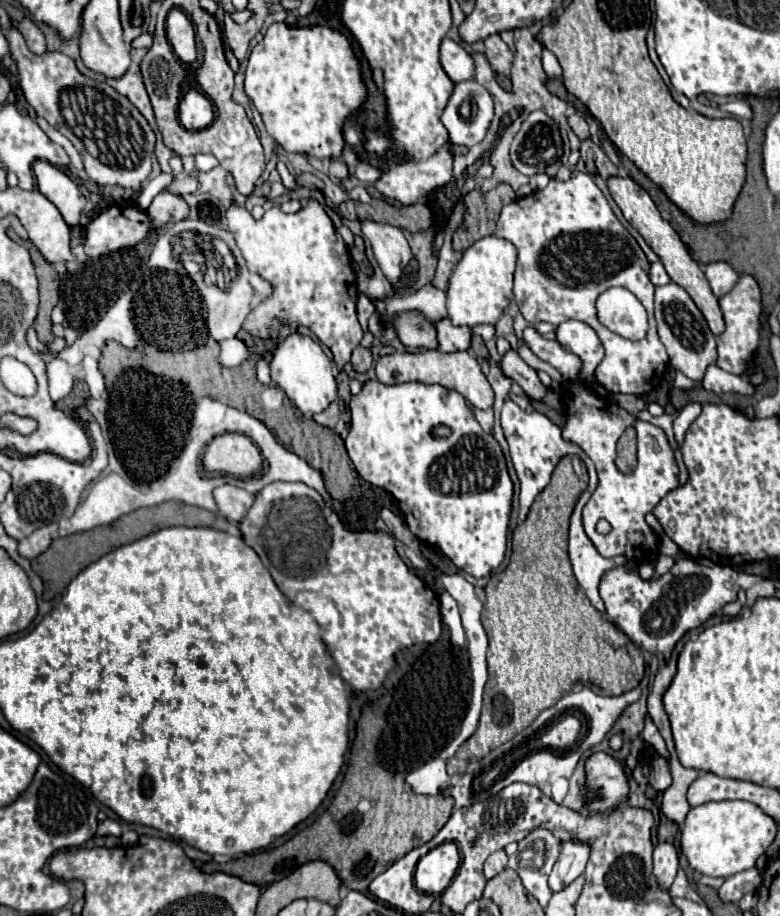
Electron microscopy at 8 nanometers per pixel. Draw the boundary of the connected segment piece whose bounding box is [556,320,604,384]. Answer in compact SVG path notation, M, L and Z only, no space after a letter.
M566 320L558 326L556 336L558 336L558 342L566 350L570 350L570 352L574 352L576 356L582 358L584 366L582 366L580 378L586 384L590 384L596 366L604 358L604 348L602 348L598 334L588 324L580 322L580 320Z

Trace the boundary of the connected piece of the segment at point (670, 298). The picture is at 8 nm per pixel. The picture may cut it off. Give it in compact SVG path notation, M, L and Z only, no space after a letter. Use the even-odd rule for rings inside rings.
M674 282L656 288L656 322L660 342L666 346L670 356L670 364L694 382L700 382L706 372L706 366L716 364L716 340L706 324L706 318L696 308L684 288Z

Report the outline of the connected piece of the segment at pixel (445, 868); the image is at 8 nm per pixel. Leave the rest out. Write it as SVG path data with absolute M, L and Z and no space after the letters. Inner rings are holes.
M444 842L430 850L420 862L416 872L456 872L460 866L460 850L454 842Z

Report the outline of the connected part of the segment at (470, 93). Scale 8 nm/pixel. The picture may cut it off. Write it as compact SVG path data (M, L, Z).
M466 80L454 86L442 114L442 124L450 134L450 144L474 146L484 140L492 118L494 102L488 90L476 80Z

